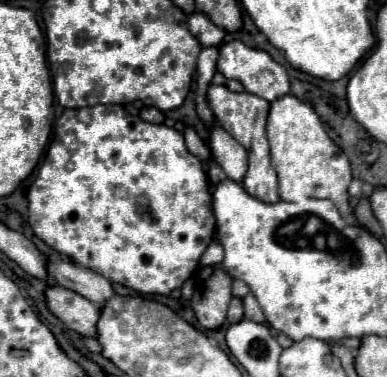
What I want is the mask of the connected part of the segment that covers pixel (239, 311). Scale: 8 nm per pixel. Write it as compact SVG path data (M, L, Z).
M231 299L231 303L229 303L229 313L227 313L227 321L231 323L231 325L235 325L237 321L241 321L243 319L243 305L241 305L241 299Z

